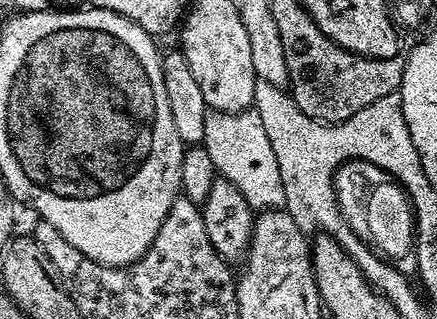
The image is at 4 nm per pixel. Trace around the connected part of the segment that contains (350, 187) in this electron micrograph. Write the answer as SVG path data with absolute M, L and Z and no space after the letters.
M354 158L345 162L334 173L334 205L338 217L346 222L350 233L374 248L385 259L388 254L403 254L408 248L415 248L415 209L407 198L402 186L392 178L389 172L377 168L377 164L369 164L365 160Z

